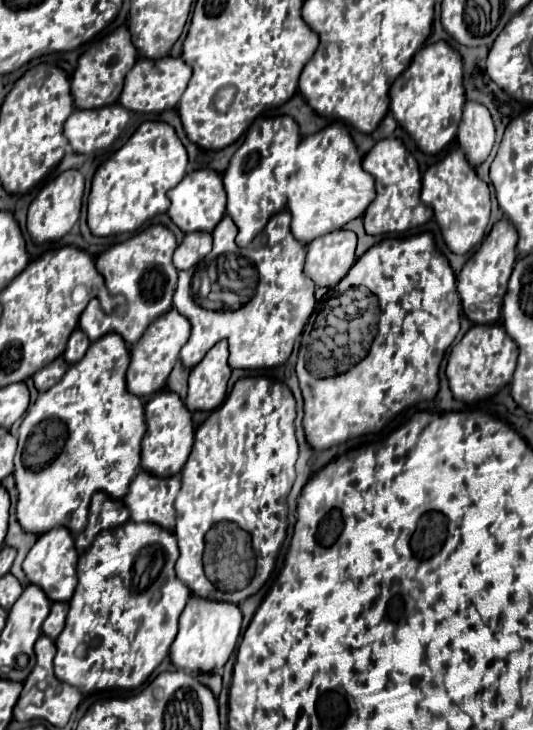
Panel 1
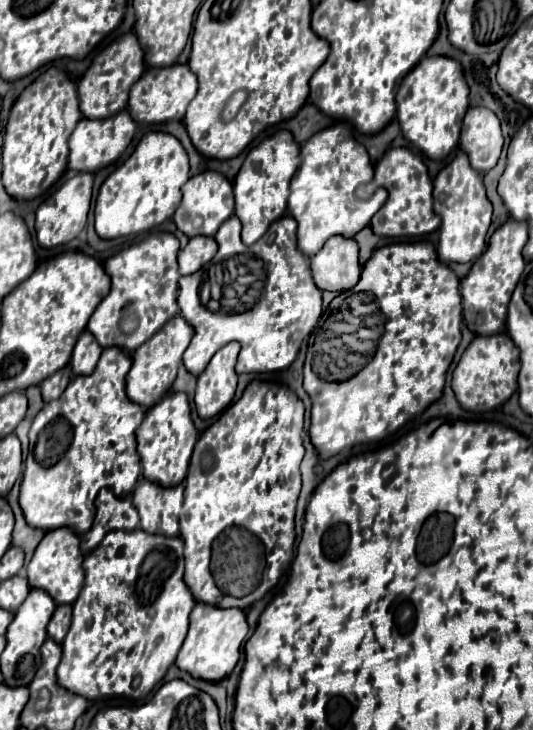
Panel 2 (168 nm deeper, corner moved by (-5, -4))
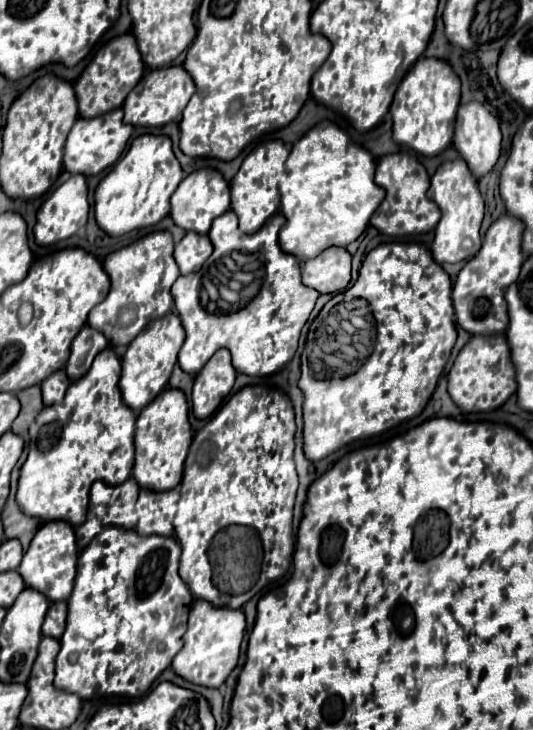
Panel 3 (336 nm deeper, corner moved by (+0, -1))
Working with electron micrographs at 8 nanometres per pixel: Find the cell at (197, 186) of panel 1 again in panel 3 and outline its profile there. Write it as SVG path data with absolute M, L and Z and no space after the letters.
M201 168L191 172L171 196L171 218L177 226L185 230L193 230L199 234L207 234L211 222L229 210L229 184L223 174L215 168Z

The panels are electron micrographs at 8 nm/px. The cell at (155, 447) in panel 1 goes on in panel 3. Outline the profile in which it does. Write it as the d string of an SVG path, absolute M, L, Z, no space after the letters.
M167 388L151 404L147 404L139 418L135 430L135 466L133 478L141 488L151 488L153 492L165 492L175 488L183 476L183 462L191 446L191 424L189 406L181 390Z

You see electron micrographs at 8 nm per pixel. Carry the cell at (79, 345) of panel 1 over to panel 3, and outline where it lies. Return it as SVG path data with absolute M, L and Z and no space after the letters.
M83 326L83 330L75 336L73 346L71 346L71 356L67 362L67 374L71 380L77 380L81 376L85 376L91 368L93 358L105 350L109 346L109 340L103 336L103 332L91 328L91 326Z

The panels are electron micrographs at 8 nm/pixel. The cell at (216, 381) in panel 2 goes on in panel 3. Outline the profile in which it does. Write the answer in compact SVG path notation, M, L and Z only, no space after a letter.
M227 348L217 350L211 360L195 378L193 386L193 414L197 418L209 418L229 396L235 384L235 368L231 366L231 354Z

